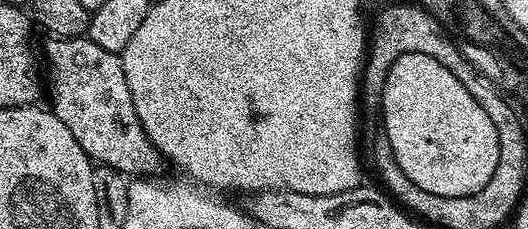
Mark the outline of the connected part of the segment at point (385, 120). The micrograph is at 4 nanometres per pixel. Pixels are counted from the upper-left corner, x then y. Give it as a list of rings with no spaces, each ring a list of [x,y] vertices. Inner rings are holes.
[[[401,55],[387,72],[382,92],[382,128],[388,132],[388,144],[396,164],[424,192],[436,192],[436,196],[468,196],[480,192],[492,180],[496,164],[500,160],[500,140],[488,112],[476,104],[472,92],[460,84],[460,80],[448,72],[439,60],[430,56]]]

